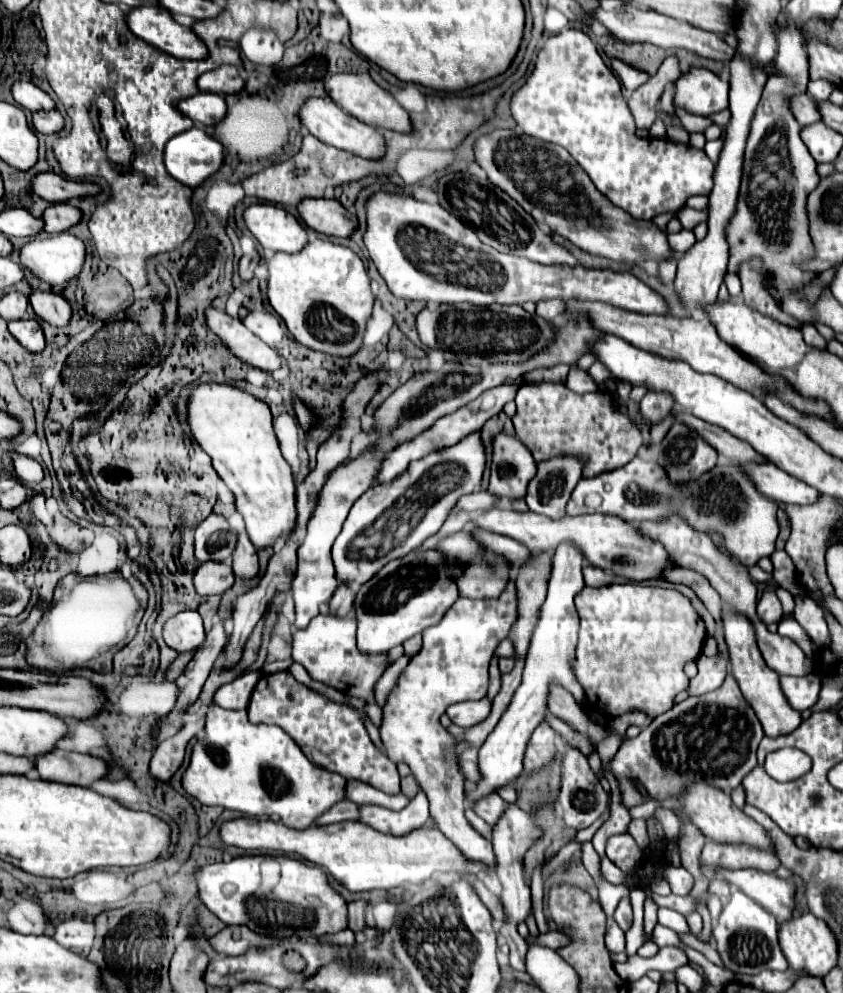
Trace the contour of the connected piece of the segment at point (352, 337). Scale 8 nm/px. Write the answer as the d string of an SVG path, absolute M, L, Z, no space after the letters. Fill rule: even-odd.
M312 239L298 253L274 253L268 259L268 273L268 301L296 341L342 357L358 351L366 321L372 315L374 295L364 263L352 249Z

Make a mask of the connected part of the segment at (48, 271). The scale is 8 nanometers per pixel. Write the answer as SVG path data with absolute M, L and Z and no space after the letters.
M68 231L52 237L38 235L20 249L20 265L38 279L60 285L78 275L84 255L84 243Z

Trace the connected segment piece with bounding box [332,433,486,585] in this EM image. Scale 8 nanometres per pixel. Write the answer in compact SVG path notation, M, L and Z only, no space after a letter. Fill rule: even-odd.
M474 433L452 447L434 451L428 457L410 463L406 475L400 475L398 479L394 479L394 483L384 483L382 487L368 489L352 505L342 531L334 541L332 561L336 567L336 579L344 585L364 585L388 561L408 555L412 549L420 547L426 537L438 533L456 501L480 487L484 463L484 445L480 441L480 435ZM398 503L404 503L400 505L400 521L390 517L378 531L378 517L396 509Z

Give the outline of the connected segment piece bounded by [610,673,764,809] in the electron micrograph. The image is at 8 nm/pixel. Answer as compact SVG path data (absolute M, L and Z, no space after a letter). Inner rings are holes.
M728 673L724 685L716 691L676 703L642 729L636 739L626 739L612 757L610 771L618 781L626 809L642 805L648 799L678 797L686 791L686 785L702 781L730 793L754 769L756 749L762 737L764 731L756 713L742 697L732 673ZM632 781L642 783L648 797Z

